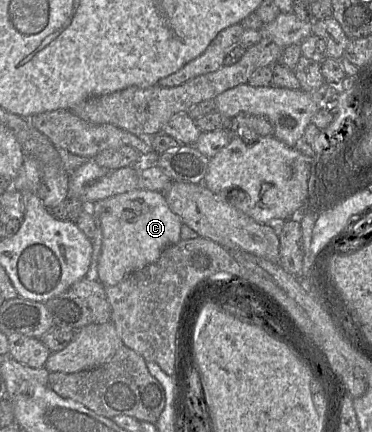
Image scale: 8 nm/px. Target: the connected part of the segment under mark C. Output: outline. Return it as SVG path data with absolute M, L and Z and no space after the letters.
M135 189L87 205L102 229L103 241L98 262L99 281L114 286L129 274L158 260L168 246L178 243L182 220L169 207L162 192Z

